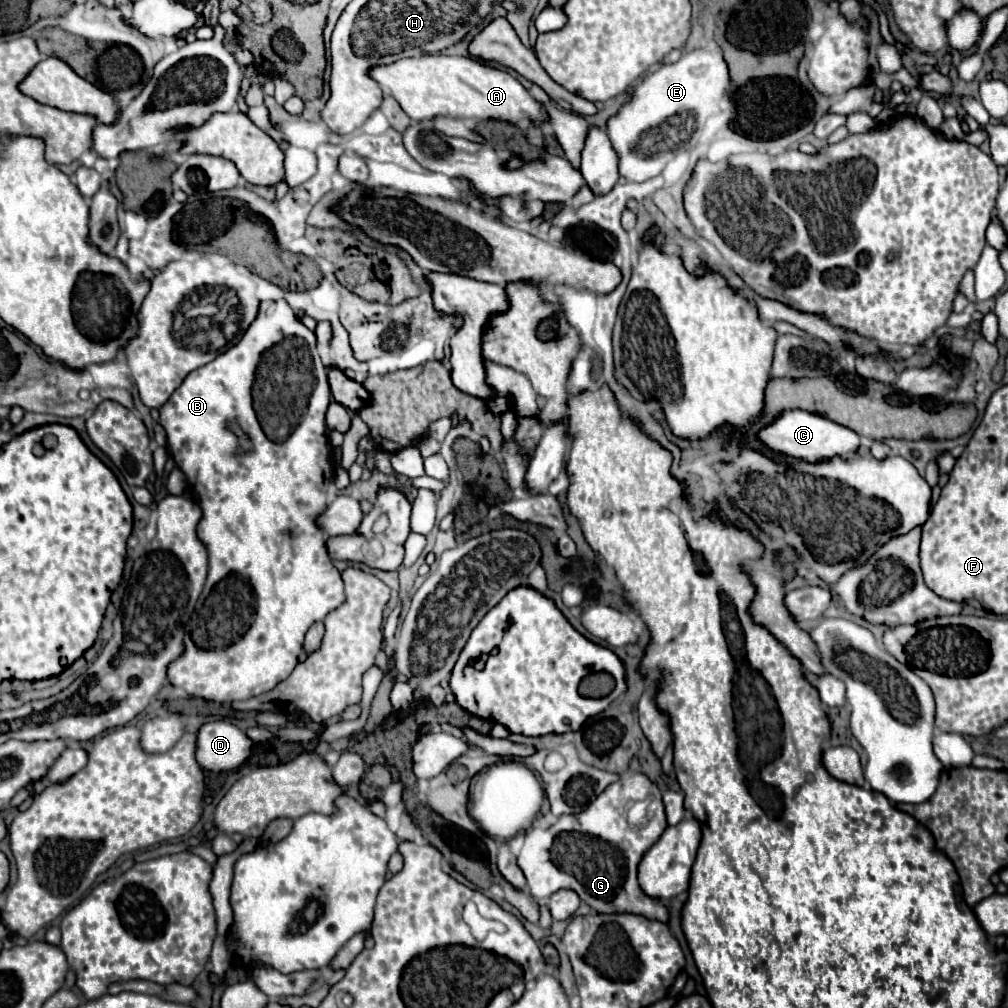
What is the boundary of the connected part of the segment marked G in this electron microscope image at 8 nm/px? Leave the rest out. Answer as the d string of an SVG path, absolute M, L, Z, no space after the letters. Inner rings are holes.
M640 771L638 773L626 773L626 775L622 775L620 781L608 785L598 797L591 799L582 813L578 813L578 815L562 815L562 817L556 819L556 823L552 823L546 829L532 827L526 833L524 845L520 849L518 865L526 875L530 895L534 895L534 899L538 899L538 901L550 897L552 893L556 893L560 889L572 889L596 913L604 913L604 915L634 913L634 915L646 917L646 919L668 923L670 921L670 909L664 905L662 899L654 899L654 897L646 895L640 889L640 883L638 883L638 863L644 857L644 853L660 839L660 835L662 835L662 831L666 827L668 827L666 809L664 809L664 803L662 803L660 789ZM648 793L654 793L658 797L654 801L654 815L652 815L648 825L644 825L640 829L630 829L628 821L626 821L626 813L628 813L628 809L632 807L634 801L644 799Z

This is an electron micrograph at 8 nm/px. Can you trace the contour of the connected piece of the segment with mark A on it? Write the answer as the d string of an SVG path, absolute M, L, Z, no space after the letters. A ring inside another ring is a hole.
M410 57L380 69L372 69L372 79L376 79L384 93L392 95L414 121L432 121L440 115L468 117L478 121L500 119L514 125L524 119L532 121L534 125L544 125L550 121L546 107L536 101L516 77L474 57Z

